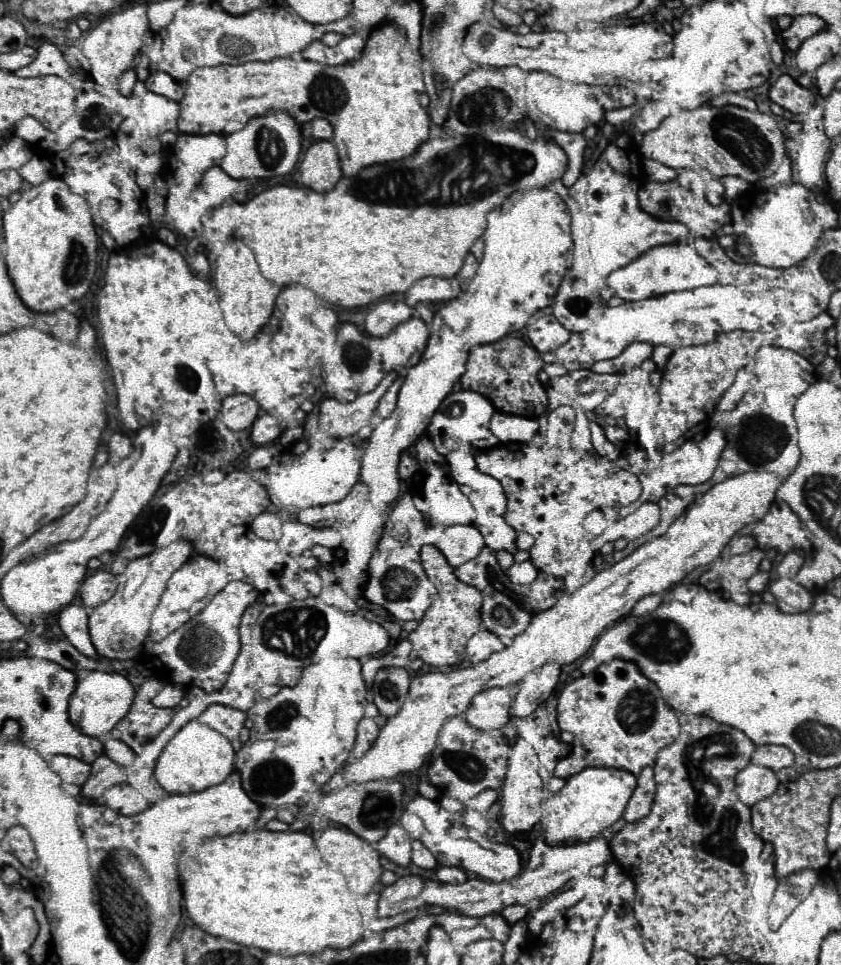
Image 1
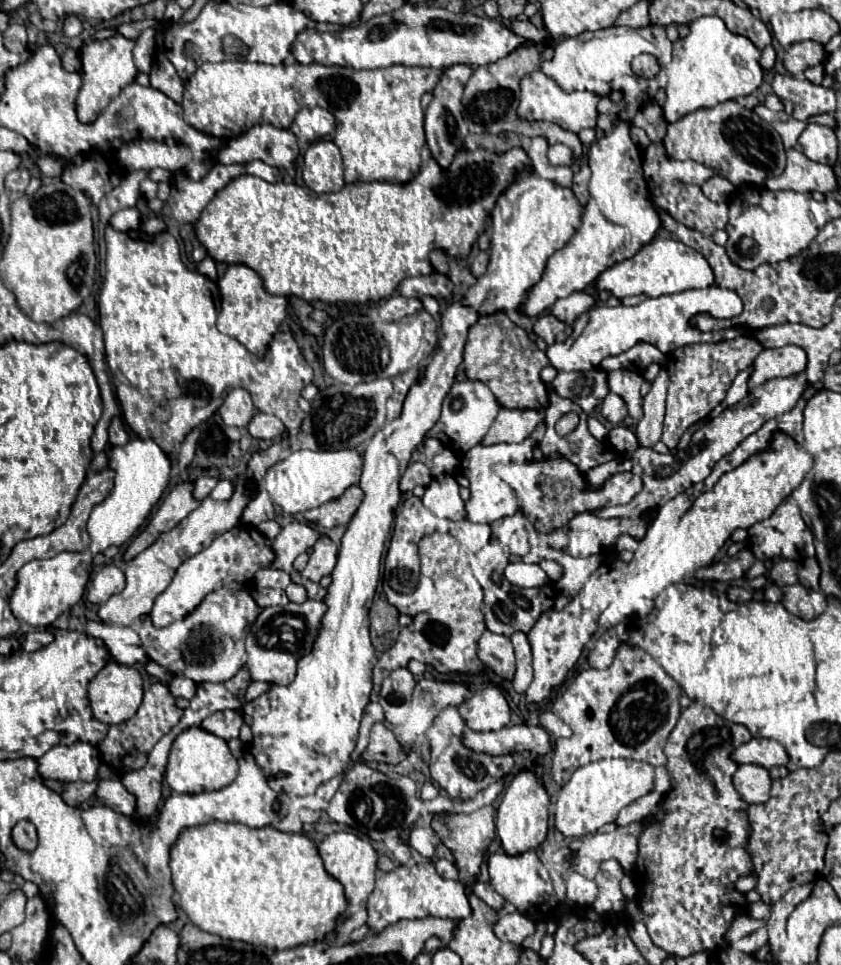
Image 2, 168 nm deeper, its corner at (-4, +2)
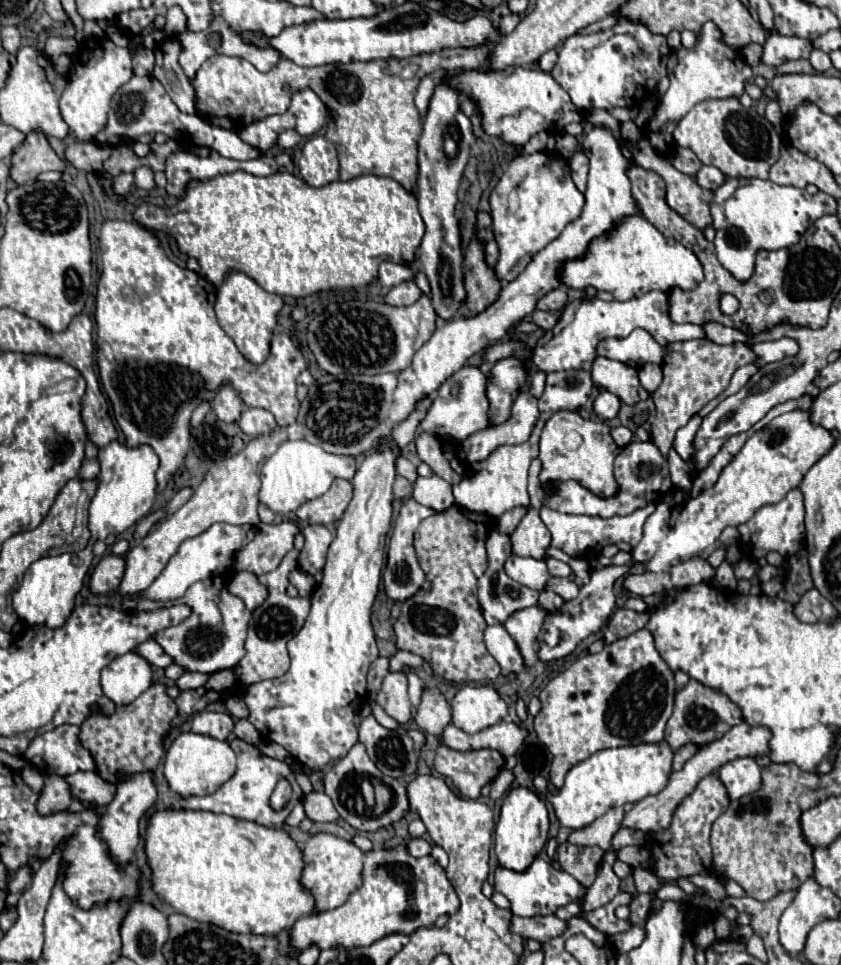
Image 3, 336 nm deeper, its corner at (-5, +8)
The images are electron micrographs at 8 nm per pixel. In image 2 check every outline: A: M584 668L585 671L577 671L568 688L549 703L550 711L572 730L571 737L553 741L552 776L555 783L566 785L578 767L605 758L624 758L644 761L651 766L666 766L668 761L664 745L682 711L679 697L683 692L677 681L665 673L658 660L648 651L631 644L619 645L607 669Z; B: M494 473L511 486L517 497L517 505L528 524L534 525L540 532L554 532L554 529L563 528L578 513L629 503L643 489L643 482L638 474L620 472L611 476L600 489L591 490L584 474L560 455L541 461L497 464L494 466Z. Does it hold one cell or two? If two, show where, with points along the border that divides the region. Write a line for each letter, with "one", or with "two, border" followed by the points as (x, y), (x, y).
A: one
B: one

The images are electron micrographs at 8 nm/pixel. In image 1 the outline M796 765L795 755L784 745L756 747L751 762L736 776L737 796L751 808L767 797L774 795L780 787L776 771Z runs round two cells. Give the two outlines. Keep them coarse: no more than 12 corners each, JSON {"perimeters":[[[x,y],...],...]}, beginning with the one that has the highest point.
{"perimeters":[[[784,745],[756,747],[750,763],[779,771],[796,765]],[[749,762],[736,776],[737,796],[750,808],[774,795],[776,772]]]}

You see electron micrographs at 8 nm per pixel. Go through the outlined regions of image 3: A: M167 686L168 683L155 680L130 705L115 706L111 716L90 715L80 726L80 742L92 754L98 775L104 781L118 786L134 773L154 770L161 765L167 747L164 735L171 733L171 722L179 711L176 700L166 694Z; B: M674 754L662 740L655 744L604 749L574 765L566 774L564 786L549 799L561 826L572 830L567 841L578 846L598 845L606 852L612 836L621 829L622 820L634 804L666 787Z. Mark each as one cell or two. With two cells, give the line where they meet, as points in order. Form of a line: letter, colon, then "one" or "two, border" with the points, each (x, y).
A: one
B: two, border (633, 804), (628, 802), (623, 805), (614, 806), (590, 824), (572, 830)

